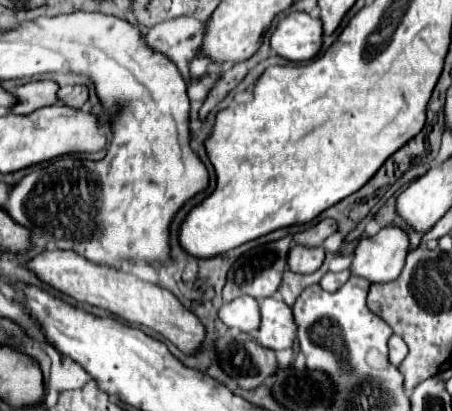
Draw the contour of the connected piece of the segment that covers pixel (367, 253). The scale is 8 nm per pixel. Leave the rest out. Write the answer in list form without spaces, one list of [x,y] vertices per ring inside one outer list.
[[[383,227],[373,237],[363,237],[353,253],[351,275],[363,277],[369,283],[389,283],[399,277],[409,239],[399,227]]]

